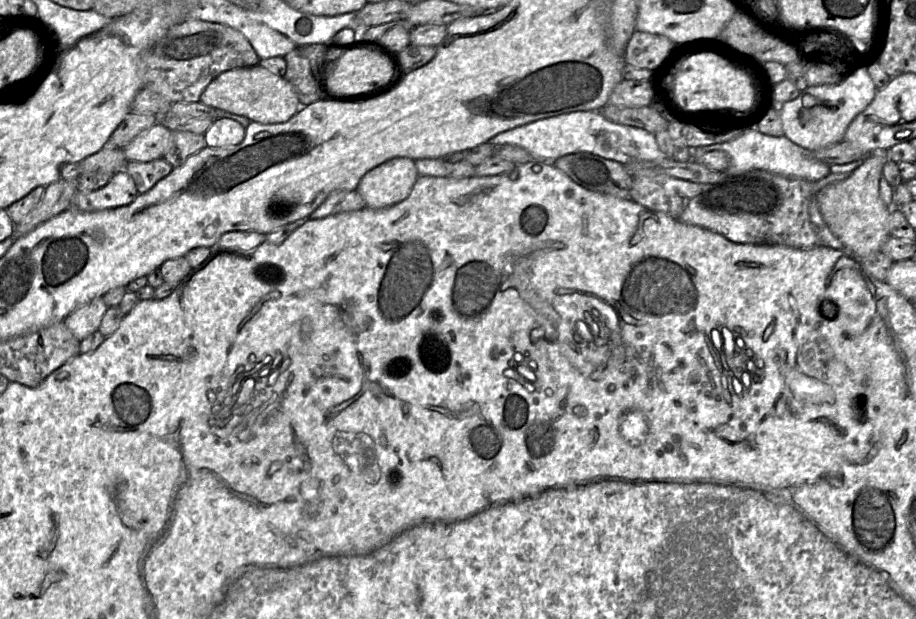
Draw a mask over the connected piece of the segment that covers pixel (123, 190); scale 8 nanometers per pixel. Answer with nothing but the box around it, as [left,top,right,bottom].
[69,170,137,212]

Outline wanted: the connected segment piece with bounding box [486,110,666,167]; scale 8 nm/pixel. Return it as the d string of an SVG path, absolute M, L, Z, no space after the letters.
M577 111L527 123L499 133L488 142L493 146L516 145L530 153L533 160L552 162L567 154L589 152L626 167L632 161L666 158L655 136L645 129L611 122L600 111Z

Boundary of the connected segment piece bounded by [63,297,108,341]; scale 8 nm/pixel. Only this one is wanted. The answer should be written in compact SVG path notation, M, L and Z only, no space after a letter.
M97 297L73 310L63 322L80 341L98 330L107 309L103 298Z

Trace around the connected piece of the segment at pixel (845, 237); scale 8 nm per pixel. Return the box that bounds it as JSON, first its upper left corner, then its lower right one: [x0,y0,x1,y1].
[816,152,892,259]

